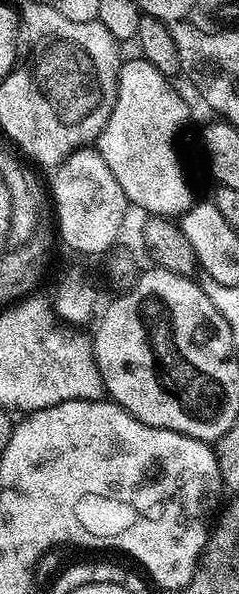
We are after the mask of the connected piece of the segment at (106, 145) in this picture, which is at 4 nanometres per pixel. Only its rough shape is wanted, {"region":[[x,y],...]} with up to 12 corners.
{"region":[[149,61],[119,64],[97,150],[128,204],[179,217],[187,103]]}

